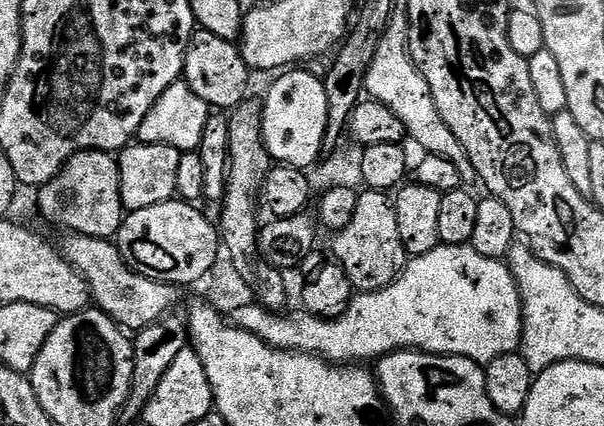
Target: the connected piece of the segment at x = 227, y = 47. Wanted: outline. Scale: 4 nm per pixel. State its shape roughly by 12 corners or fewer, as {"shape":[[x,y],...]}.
{"shape":[[191,35],[182,81],[231,112],[253,78],[238,45]]}

